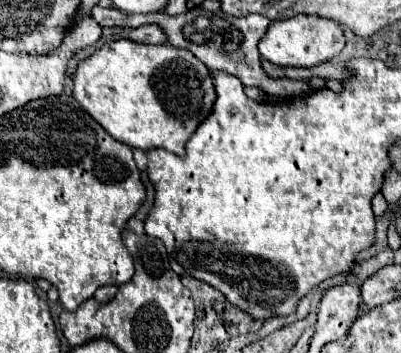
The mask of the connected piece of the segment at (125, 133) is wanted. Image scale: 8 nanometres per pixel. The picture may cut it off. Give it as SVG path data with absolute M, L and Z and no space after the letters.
M128 37L108 41L74 73L74 99L114 139L142 151L164 147L184 153L188 137L212 113L216 91L210 69L192 53L164 45L140 45Z

